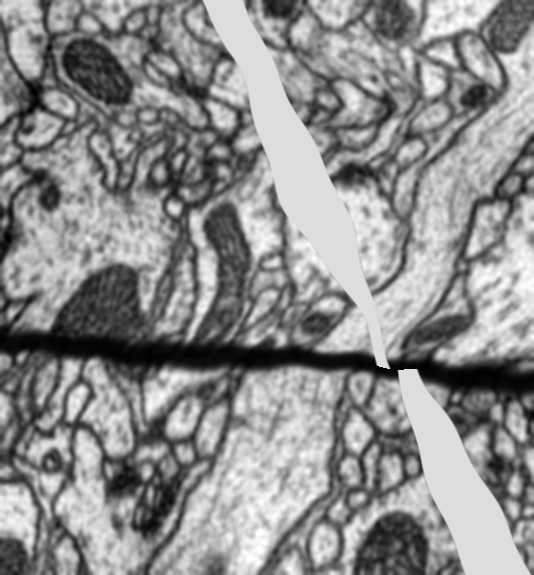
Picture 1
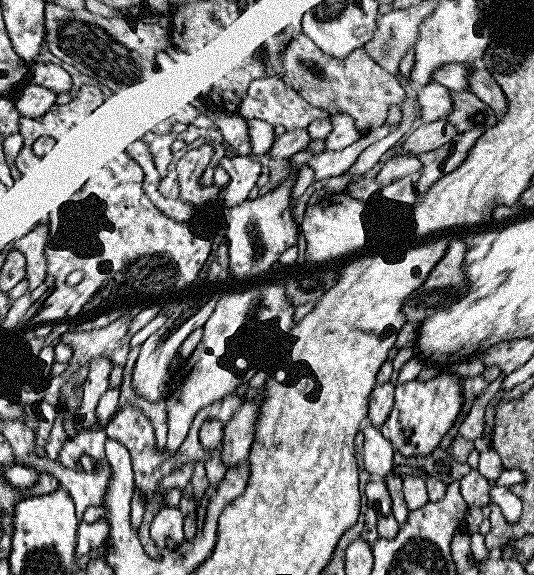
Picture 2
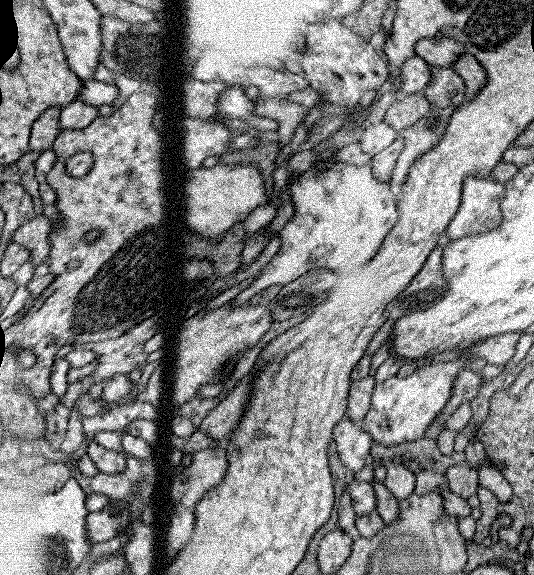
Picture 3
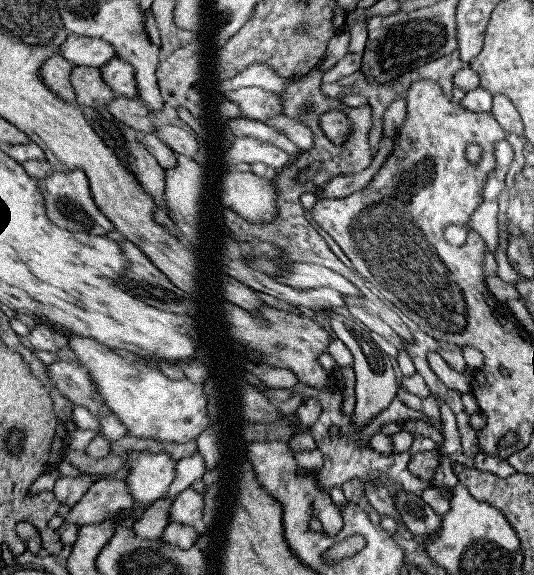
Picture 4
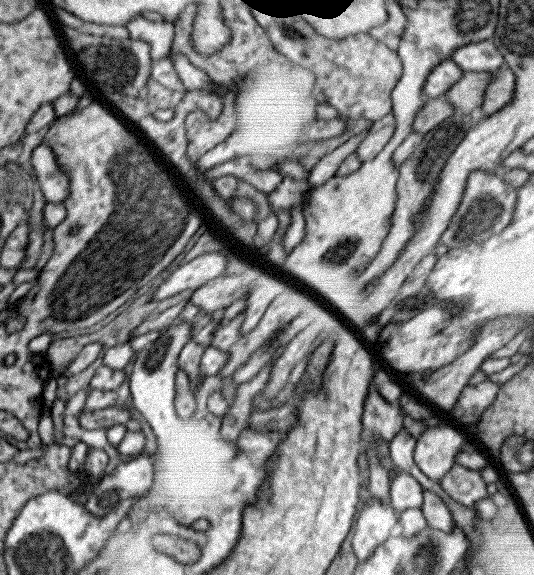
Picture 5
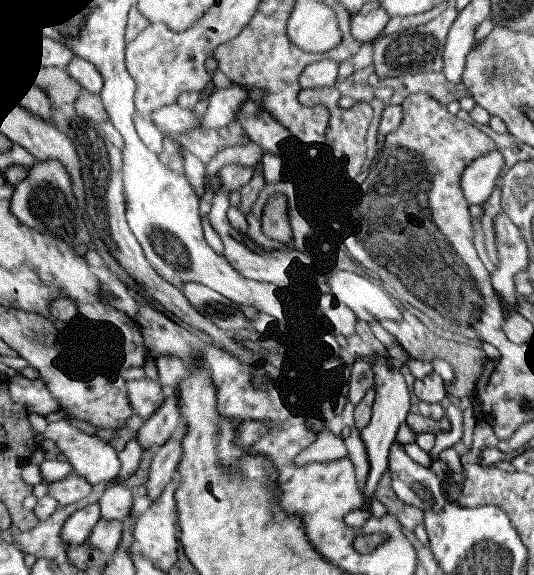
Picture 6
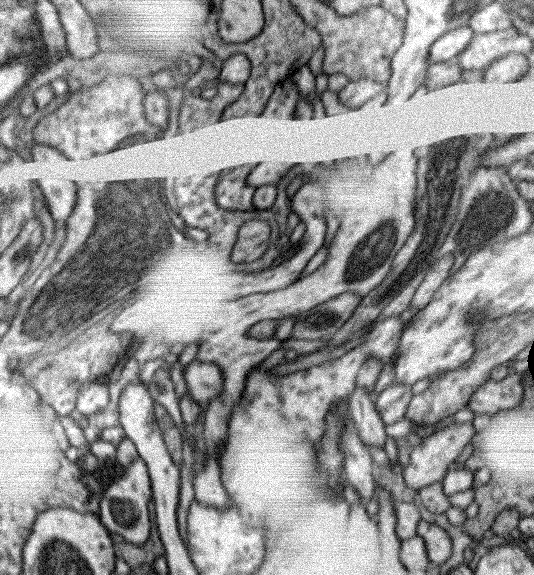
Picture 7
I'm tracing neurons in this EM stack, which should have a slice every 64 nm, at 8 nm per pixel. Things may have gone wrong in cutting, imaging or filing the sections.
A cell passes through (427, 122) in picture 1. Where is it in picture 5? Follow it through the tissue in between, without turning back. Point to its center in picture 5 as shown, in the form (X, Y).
(436, 111)

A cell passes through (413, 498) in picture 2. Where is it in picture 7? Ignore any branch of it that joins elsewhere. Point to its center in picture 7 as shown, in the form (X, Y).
(430, 461)

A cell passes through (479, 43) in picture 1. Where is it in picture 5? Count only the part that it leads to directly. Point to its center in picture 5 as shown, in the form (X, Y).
(500, 92)

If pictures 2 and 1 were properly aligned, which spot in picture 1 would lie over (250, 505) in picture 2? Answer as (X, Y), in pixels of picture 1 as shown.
(216, 484)

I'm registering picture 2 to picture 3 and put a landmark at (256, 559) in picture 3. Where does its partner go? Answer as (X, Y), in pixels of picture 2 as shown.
(286, 569)

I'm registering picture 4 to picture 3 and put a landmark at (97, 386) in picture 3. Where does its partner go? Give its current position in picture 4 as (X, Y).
(437, 390)

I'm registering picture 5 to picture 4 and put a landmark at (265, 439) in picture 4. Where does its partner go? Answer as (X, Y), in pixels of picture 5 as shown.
(253, 434)

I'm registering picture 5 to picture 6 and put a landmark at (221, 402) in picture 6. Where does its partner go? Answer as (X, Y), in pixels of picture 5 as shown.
(322, 385)

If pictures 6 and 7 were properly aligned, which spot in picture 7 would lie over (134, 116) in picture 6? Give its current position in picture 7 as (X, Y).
(390, 88)

